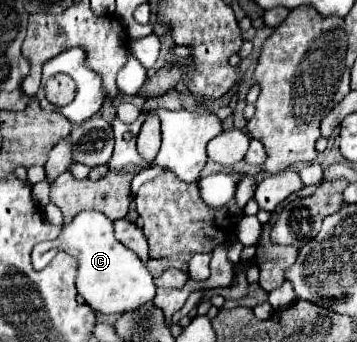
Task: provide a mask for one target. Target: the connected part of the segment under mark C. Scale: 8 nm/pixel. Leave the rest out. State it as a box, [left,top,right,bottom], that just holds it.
[58,211,156,315]

